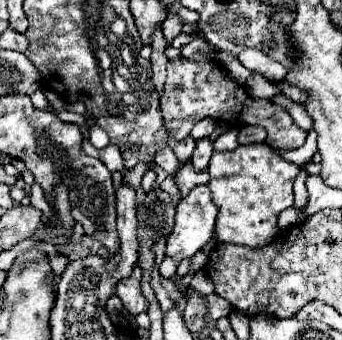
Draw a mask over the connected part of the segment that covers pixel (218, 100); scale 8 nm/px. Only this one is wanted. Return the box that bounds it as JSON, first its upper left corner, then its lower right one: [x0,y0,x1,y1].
[161,59,307,151]

